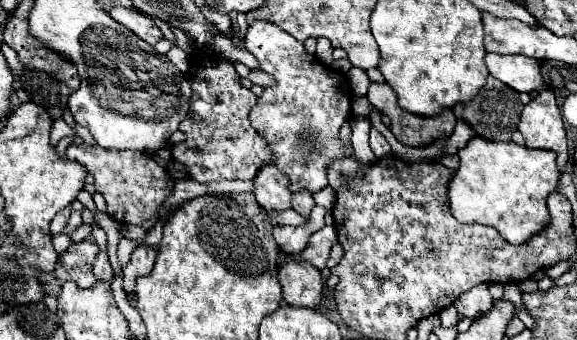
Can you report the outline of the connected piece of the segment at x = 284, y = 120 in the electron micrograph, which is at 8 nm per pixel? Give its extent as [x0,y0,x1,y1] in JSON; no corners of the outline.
[244,20,352,194]

